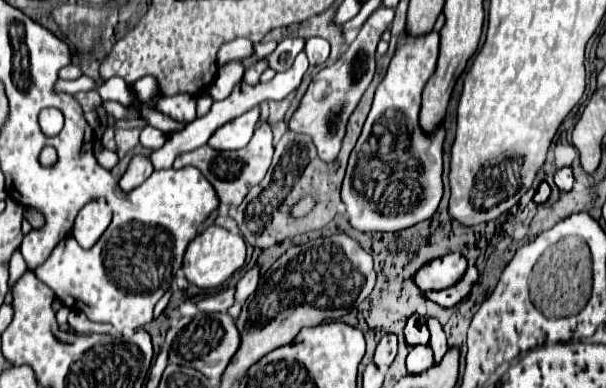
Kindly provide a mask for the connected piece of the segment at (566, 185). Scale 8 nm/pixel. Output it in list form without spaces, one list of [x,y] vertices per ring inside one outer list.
[[[562,167],[554,173],[554,183],[558,185],[560,191],[570,191],[574,177],[572,177],[572,167]]]

